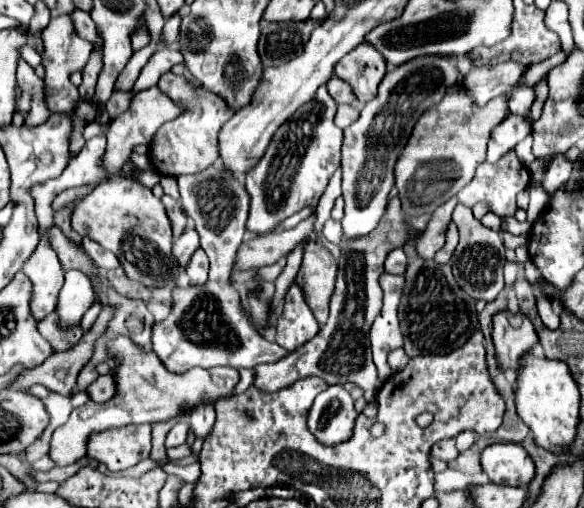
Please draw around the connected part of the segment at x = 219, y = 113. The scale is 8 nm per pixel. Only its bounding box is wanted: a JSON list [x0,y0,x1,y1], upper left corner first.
[149,71,233,177]

